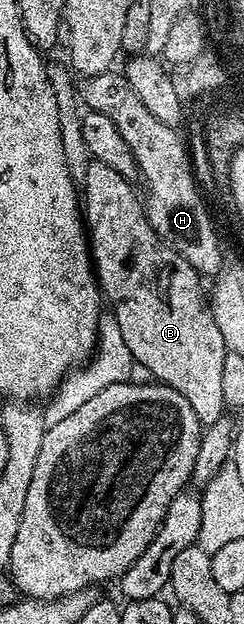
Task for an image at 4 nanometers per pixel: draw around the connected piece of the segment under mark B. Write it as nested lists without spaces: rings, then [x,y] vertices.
[[[95,160],[91,161],[88,172],[86,173],[86,175],[84,176],[84,180],[80,184],[81,193],[84,195],[84,218],[88,225],[88,237],[91,243],[94,267],[99,276],[100,289],[104,295],[105,301],[108,303],[109,309],[112,311],[112,315],[114,316],[115,320],[119,322],[121,335],[124,336],[124,341],[126,344],[128,344],[128,349],[134,357],[135,363],[137,363],[137,365],[141,367],[141,369],[143,366],[143,368],[146,369],[148,373],[150,373],[147,375],[149,375],[151,379],[157,380],[159,382],[165,382],[166,385],[171,386],[172,388],[176,388],[176,392],[180,392],[184,397],[186,397],[186,399],[188,400],[188,404],[192,404],[192,408],[196,411],[196,413],[198,413],[198,419],[201,420],[203,427],[208,427],[211,426],[212,423],[216,420],[220,420],[222,417],[224,417],[224,411],[227,409],[226,405],[224,404],[224,384],[221,383],[221,380],[224,377],[224,356],[226,355],[226,353],[228,353],[226,345],[224,344],[224,336],[220,332],[220,328],[216,328],[216,320],[214,319],[214,317],[212,316],[212,312],[210,311],[208,298],[207,295],[204,293],[204,286],[202,290],[203,279],[200,277],[198,271],[192,268],[192,264],[188,264],[188,260],[184,260],[184,256],[182,254],[178,253],[177,250],[167,246],[166,243],[163,242],[161,238],[159,238],[158,233],[155,232],[155,230],[152,228],[152,224],[148,220],[143,199],[140,197],[140,194],[137,194],[137,192],[134,191],[132,187],[130,187],[130,185],[132,185],[131,179],[126,178],[120,172],[116,172],[116,168],[106,166],[103,162],[97,162]]]

